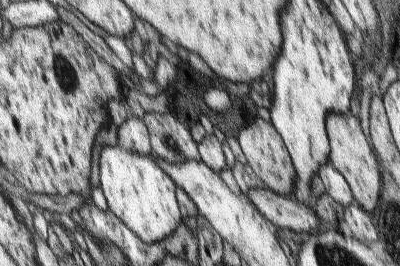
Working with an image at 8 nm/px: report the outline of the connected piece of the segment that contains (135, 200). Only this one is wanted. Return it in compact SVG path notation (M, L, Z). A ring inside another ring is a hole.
M123 145L105 147L102 155L101 186L109 207L115 211L145 243L163 243L181 229L185 221L178 195L178 185L173 176L161 167L155 156L145 157L133 151L125 151Z

